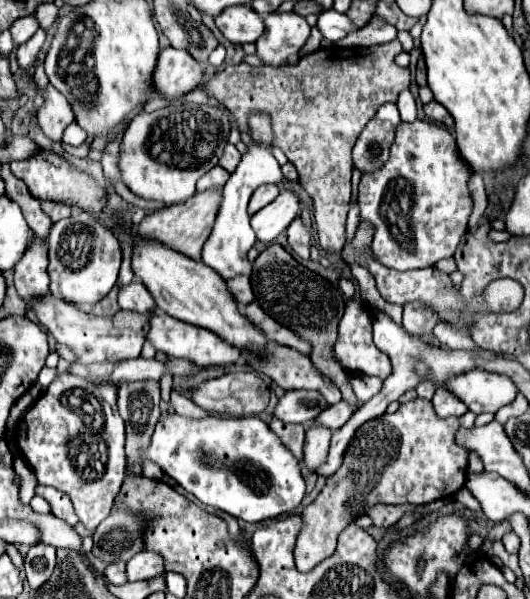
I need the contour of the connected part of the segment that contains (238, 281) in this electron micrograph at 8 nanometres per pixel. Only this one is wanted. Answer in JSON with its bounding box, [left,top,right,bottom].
[227,277,255,305]

